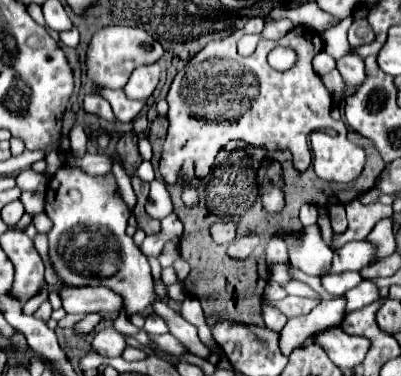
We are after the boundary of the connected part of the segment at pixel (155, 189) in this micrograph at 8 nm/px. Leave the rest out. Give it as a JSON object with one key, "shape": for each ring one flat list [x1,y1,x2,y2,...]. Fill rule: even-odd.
{"shape":[[162,180,151,182,145,210,149,216,158,220,172,214,172,200,170,200,166,182,162,182]]}

